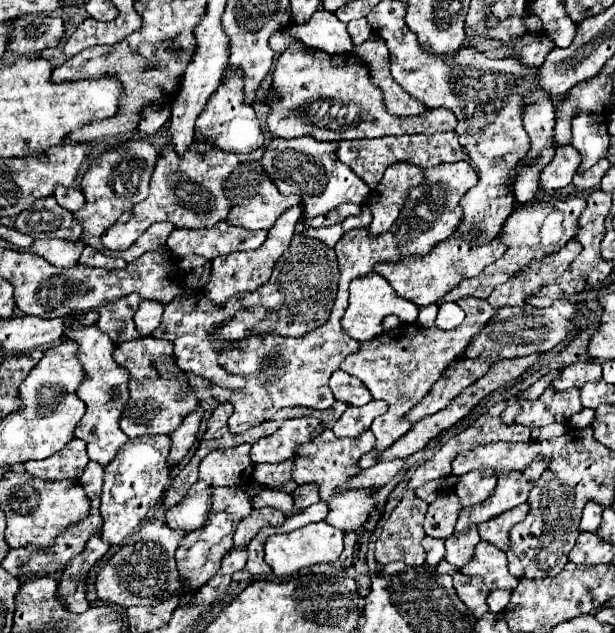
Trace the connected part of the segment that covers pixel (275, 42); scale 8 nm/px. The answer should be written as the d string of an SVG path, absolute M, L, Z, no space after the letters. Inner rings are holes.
M278 32L278 34L274 34L274 36L270 38L270 46L272 46L274 52L284 52L284 50L290 48L292 44L302 44L302 42L296 40L296 38L292 38L292 36L286 34L286 32Z

